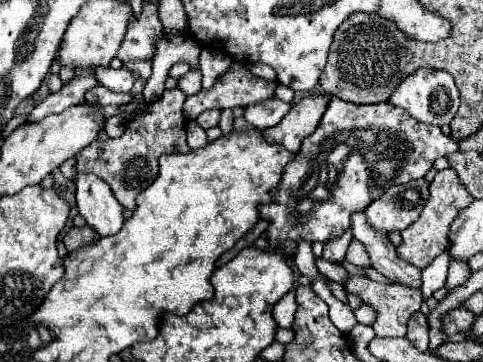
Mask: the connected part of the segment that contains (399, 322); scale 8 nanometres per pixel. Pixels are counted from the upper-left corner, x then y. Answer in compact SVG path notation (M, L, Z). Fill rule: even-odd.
M357 276L347 280L345 290L357 294L365 304L375 306L377 336L405 336L407 320L421 308L423 302L419 288L383 286Z

